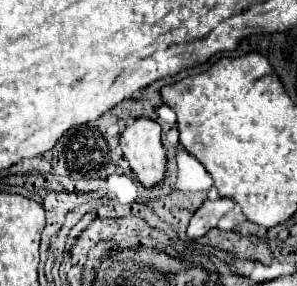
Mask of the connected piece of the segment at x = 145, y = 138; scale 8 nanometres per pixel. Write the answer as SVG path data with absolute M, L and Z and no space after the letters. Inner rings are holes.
M146 117L134 119L120 135L120 149L126 161L130 163L132 175L142 183L142 187L146 189L162 187L162 181L166 177L166 149L160 141L160 125L156 121L146 119Z

